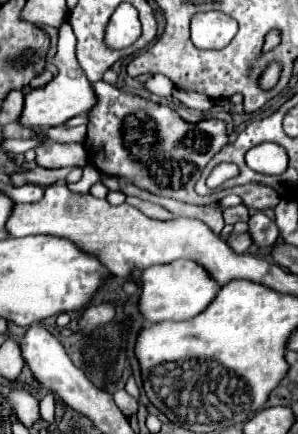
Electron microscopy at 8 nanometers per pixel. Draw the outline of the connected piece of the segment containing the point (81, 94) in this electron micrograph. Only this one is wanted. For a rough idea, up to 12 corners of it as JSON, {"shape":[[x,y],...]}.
{"shape":[[67,20],[58,74],[26,94],[22,126],[58,126],[96,106]]}

